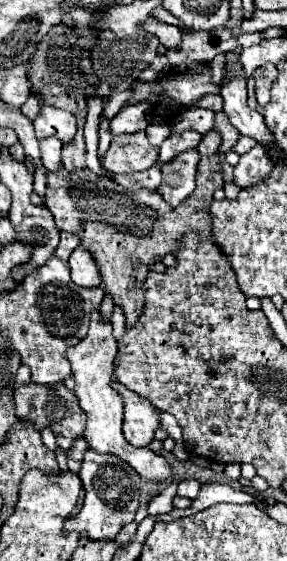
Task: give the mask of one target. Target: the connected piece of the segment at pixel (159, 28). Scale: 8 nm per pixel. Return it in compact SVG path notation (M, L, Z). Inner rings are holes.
M146 21L146 23L142 23L142 27L148 33L154 33L166 49L178 49L180 43L182 43L182 31L178 31L178 27L174 27L174 25Z

